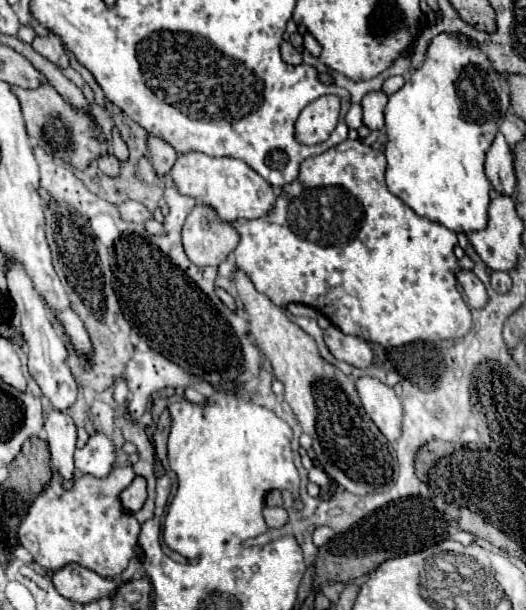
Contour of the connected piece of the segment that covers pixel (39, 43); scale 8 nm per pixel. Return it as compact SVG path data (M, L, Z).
M48 34L46 38L38 38L36 36L34 42L32 42L32 48L38 54L42 54L44 58L48 58L54 66L68 68L68 56L66 56L66 50L64 50L64 46L62 46L58 36L54 36L54 34Z

